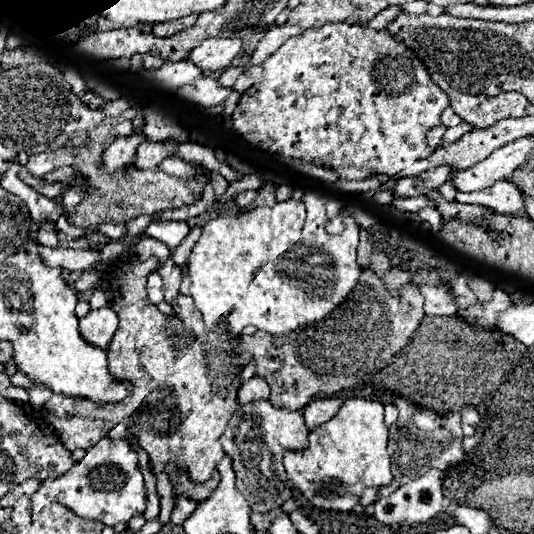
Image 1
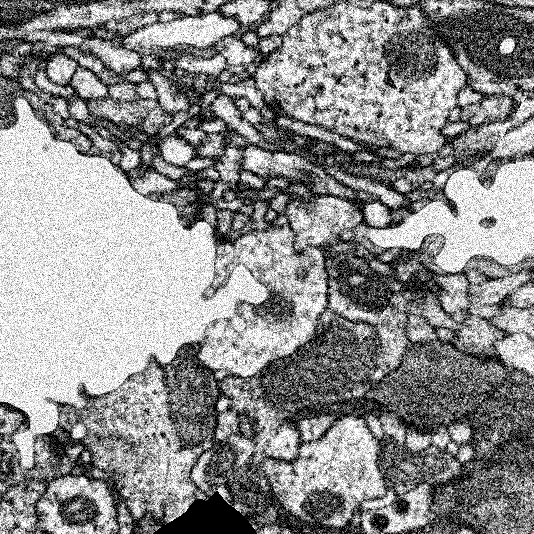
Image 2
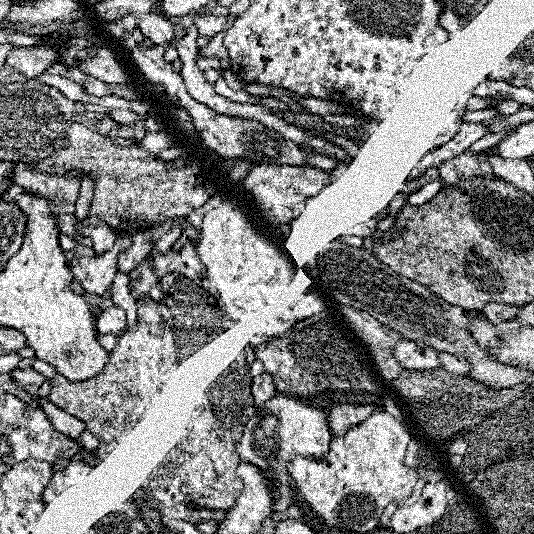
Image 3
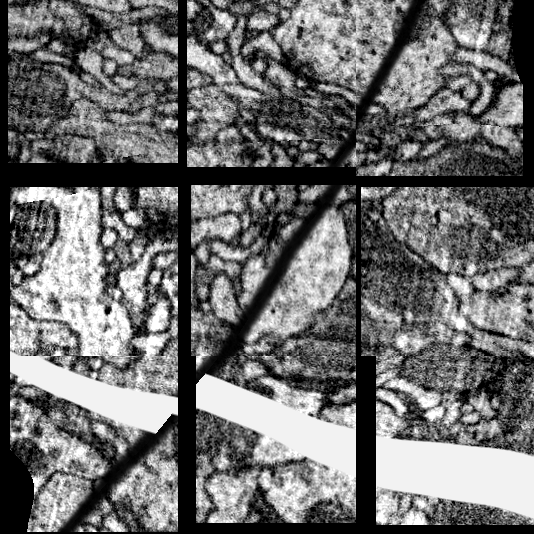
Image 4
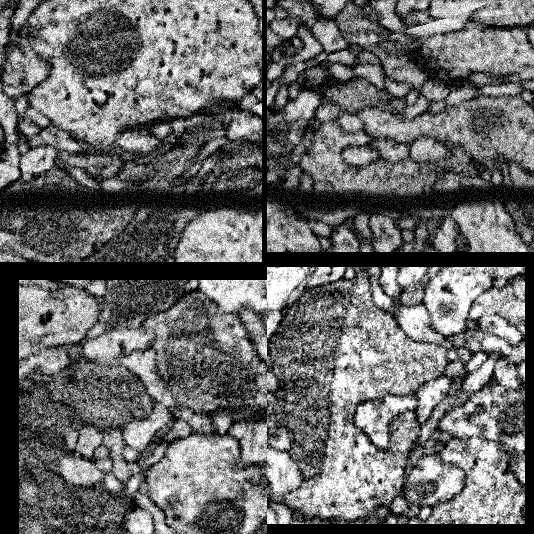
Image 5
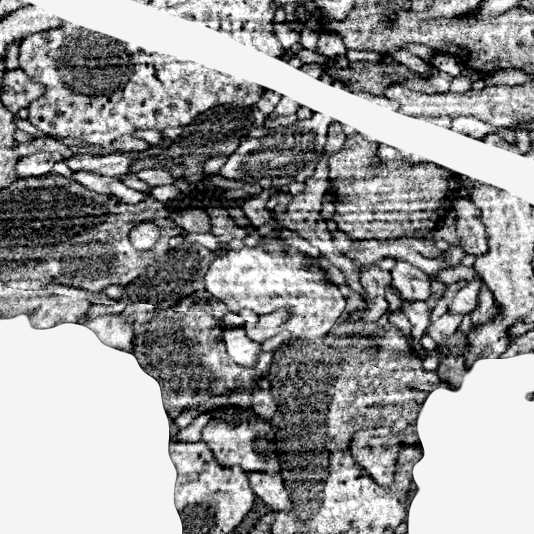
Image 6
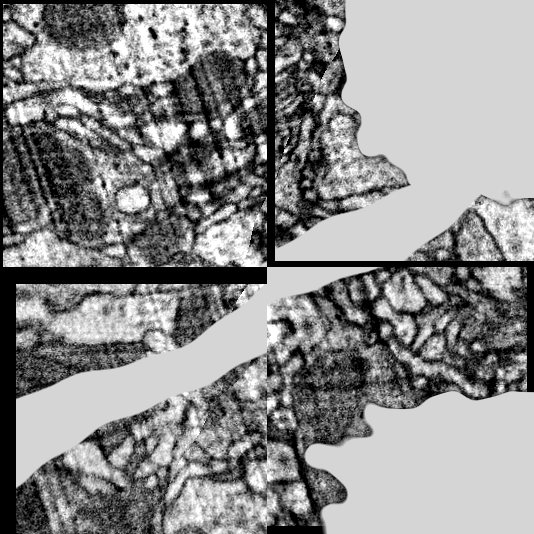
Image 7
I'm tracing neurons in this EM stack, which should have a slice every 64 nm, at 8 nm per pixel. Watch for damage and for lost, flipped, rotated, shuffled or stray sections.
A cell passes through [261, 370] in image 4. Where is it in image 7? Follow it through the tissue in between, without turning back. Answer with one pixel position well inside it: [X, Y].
[284, 419]

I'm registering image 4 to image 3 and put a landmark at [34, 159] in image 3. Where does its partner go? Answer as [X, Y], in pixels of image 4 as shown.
[41, 131]

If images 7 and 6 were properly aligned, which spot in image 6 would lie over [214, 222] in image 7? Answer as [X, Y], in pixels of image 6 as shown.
[222, 254]

